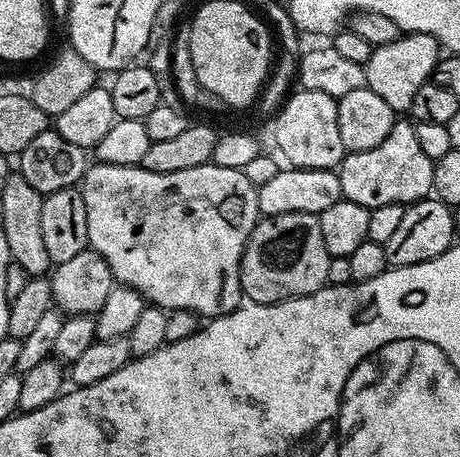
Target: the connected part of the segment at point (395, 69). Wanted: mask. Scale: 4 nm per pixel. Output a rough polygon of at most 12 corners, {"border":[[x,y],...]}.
{"border":[[403,33],[374,47],[366,89],[409,111],[440,61],[438,41]]}

